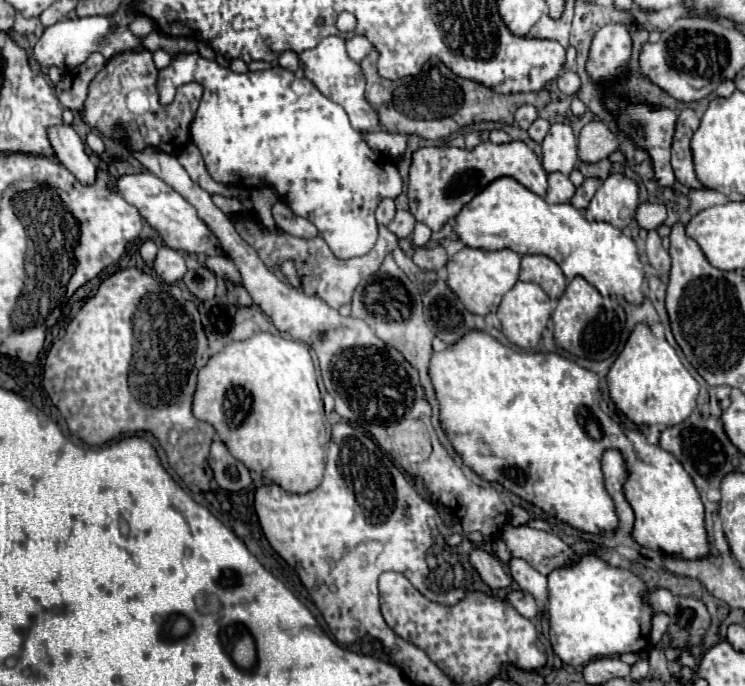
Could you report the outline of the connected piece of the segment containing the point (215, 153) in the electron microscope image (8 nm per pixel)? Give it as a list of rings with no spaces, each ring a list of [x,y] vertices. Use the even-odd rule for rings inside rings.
[[[180,52],[172,56],[166,68],[158,70],[160,104],[172,104],[176,88],[188,82],[198,82],[204,88],[190,134],[192,142],[202,152],[208,174],[216,182],[228,186],[236,186],[238,182],[242,188],[274,188],[278,198],[284,200],[296,216],[310,220],[318,228],[318,234],[338,258],[364,256],[372,250],[378,238],[376,208],[380,200],[398,198],[402,194],[402,176],[392,158],[370,156],[368,144],[362,140],[360,132],[350,126],[342,106],[320,94],[308,78],[296,78],[294,72],[282,66],[236,74],[216,60],[202,58],[198,52]]]

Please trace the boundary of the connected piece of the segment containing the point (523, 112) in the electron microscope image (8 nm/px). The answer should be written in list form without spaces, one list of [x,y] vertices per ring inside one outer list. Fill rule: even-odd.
[[[524,104],[524,106],[520,106],[518,112],[516,112],[516,124],[518,124],[520,128],[524,128],[524,130],[526,130],[536,118],[538,118],[538,110],[536,110],[536,106],[532,106],[532,104]]]

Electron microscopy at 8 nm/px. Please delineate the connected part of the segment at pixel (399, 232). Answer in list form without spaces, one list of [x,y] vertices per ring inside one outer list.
[[[398,210],[394,220],[388,224],[388,228],[398,236],[398,238],[412,238],[416,218],[408,210]]]

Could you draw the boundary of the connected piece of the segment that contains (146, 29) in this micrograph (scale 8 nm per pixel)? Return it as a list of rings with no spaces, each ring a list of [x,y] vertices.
[[[138,16],[138,18],[130,24],[130,30],[132,30],[138,38],[144,38],[144,36],[148,36],[150,32],[154,32],[156,26],[154,26],[154,22],[152,22],[148,16]]]

